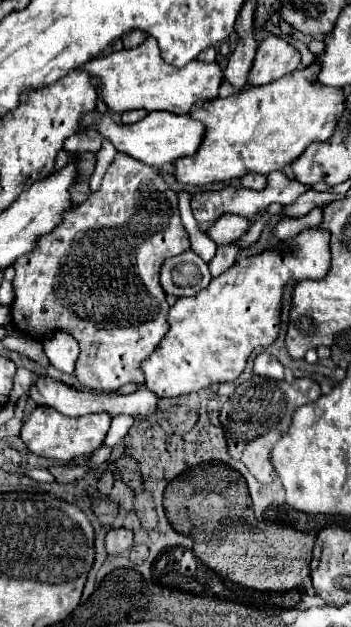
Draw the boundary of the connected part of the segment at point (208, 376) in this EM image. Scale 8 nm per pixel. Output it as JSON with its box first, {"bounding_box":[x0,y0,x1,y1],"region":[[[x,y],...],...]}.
{"bounding_box":[141,227,331,397],"region":[[[313,227],[293,239],[279,243],[273,251],[265,251],[261,255],[237,261],[229,271],[211,279],[211,283],[197,295],[177,299],[167,315],[167,335],[163,337],[155,353],[141,363],[141,369],[145,373],[145,387],[159,397],[179,397],[183,393],[189,395],[207,389],[213,383],[235,381],[243,373],[247,357],[257,347],[269,347],[277,339],[283,285],[291,279],[321,279],[329,271],[329,255],[331,253],[327,231]]]}

